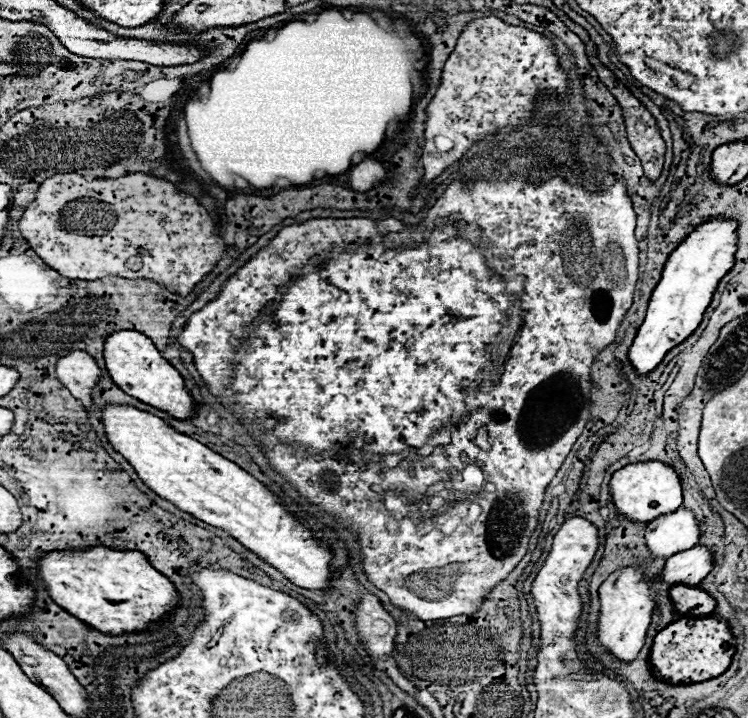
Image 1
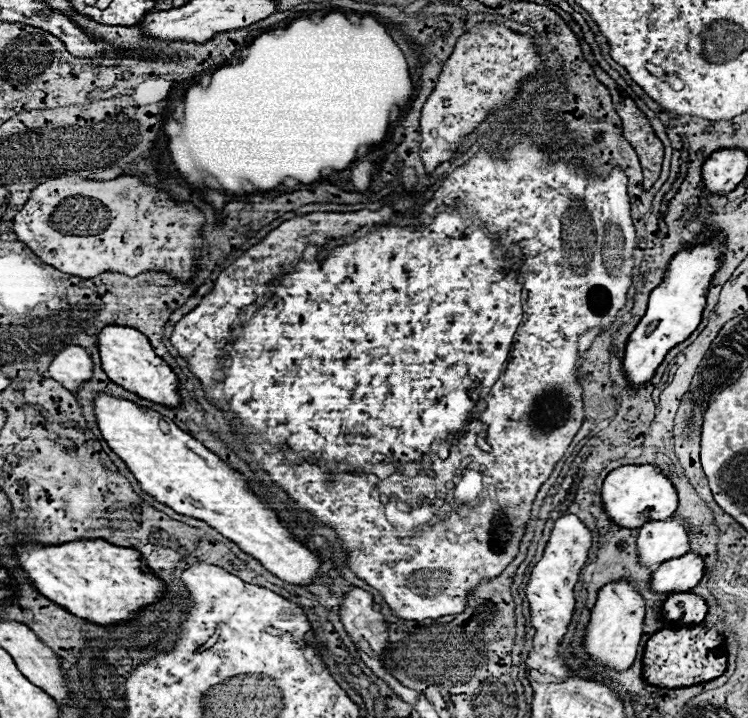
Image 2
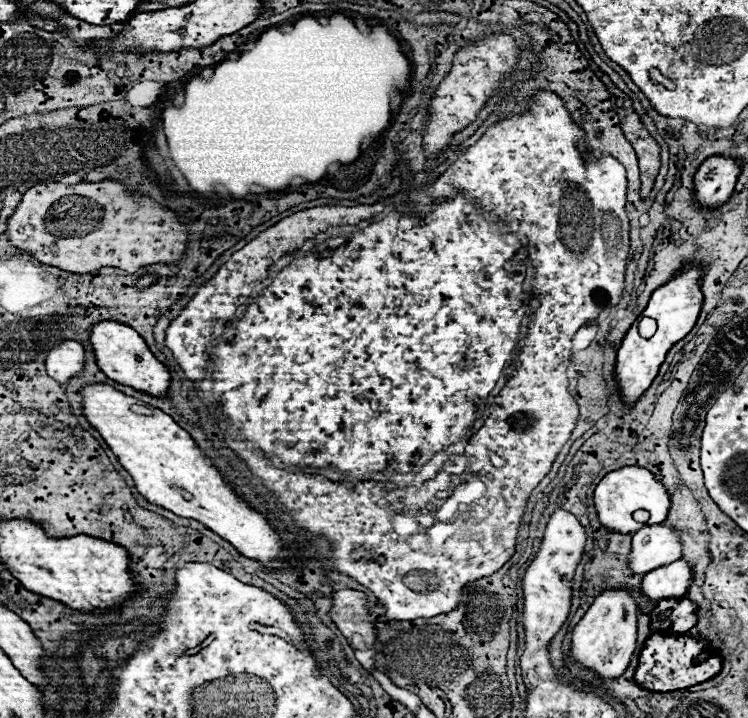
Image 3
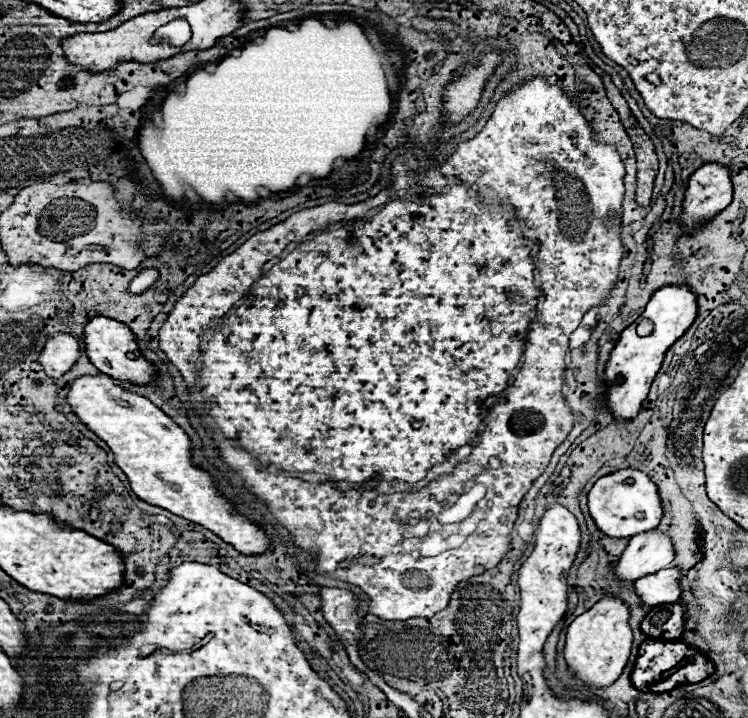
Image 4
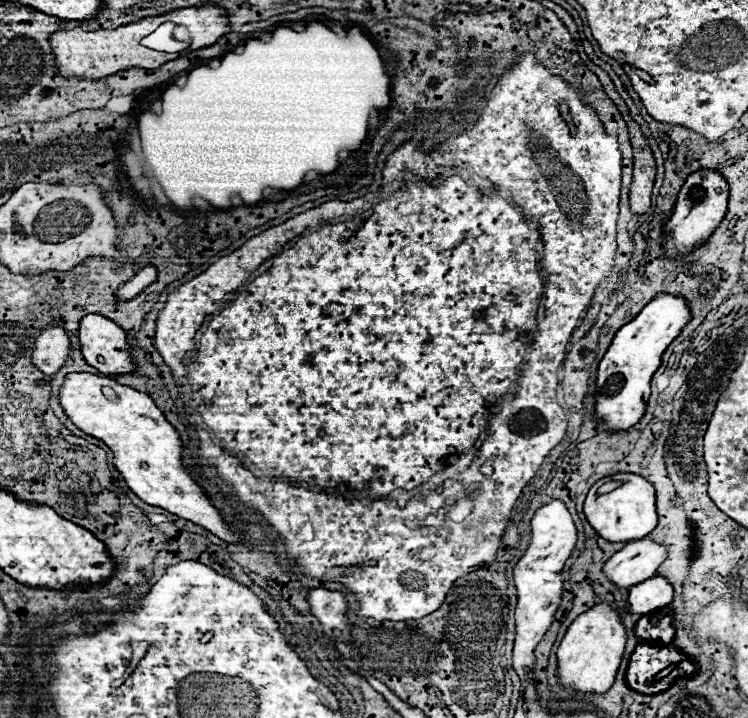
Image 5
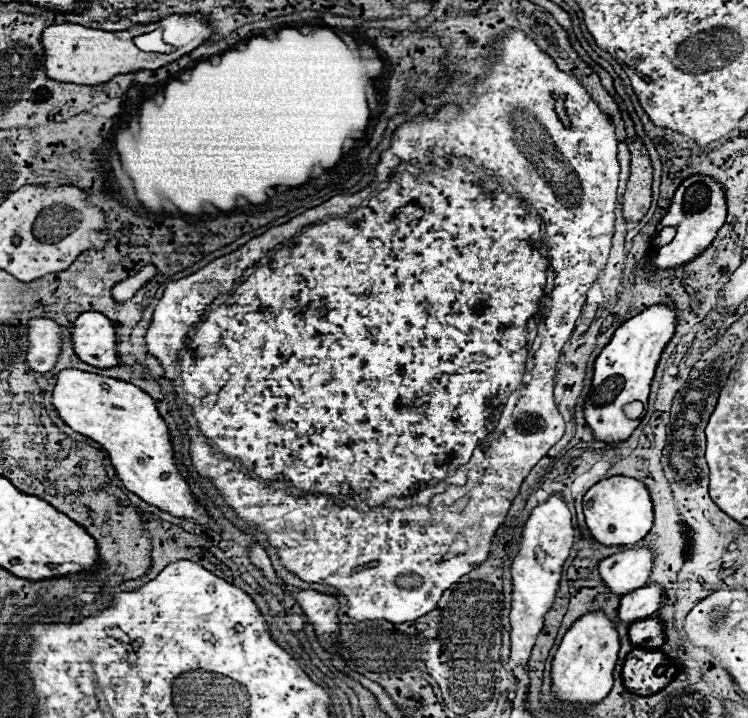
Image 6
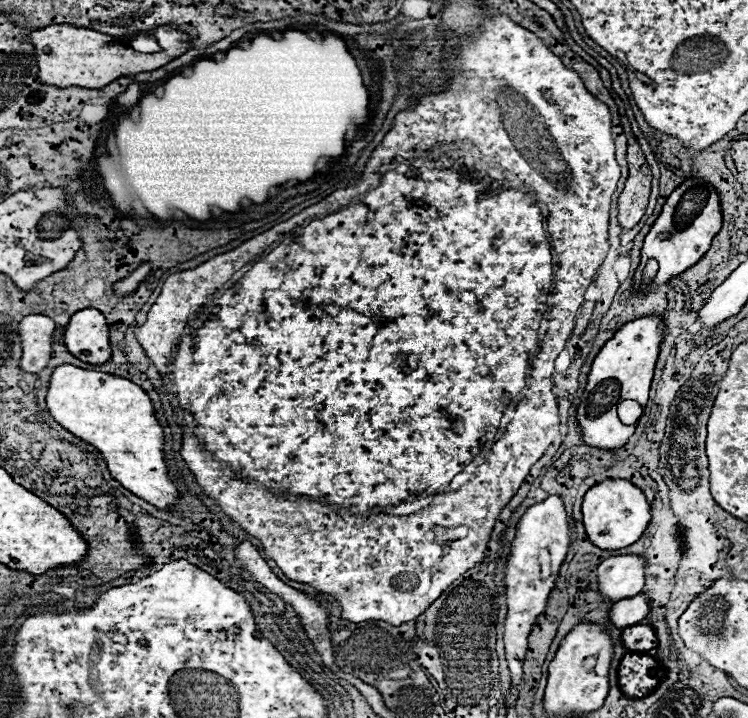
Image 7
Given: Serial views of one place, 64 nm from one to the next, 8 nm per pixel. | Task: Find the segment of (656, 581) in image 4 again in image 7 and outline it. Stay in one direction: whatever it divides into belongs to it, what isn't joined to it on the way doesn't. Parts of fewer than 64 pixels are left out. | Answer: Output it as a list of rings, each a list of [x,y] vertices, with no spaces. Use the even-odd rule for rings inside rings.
[[[638,594],[634,598],[624,598],[622,602],[612,604],[610,612],[608,612],[608,620],[612,626],[616,628],[628,628],[638,624],[648,610],[648,602],[644,594]]]

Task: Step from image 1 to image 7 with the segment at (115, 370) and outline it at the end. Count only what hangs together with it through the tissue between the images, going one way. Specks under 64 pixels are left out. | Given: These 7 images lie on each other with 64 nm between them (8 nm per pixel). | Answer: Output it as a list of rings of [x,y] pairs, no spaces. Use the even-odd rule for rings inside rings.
[[[84,308],[70,316],[64,326],[64,346],[82,362],[104,364],[110,360],[108,324],[96,308]]]

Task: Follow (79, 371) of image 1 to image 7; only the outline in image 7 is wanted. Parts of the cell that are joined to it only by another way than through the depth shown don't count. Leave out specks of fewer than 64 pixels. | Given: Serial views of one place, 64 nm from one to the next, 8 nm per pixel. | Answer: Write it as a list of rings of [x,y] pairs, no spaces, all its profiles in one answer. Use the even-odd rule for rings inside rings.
[[[26,316],[20,326],[20,344],[22,344],[22,358],[20,370],[24,372],[40,372],[46,368],[52,356],[52,334],[54,322],[46,316]]]

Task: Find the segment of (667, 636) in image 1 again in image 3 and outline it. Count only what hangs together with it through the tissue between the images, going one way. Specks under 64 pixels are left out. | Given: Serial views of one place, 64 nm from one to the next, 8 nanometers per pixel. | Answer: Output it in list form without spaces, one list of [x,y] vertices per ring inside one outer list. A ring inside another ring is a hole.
[[[652,634],[640,652],[638,668],[634,674],[634,680],[644,690],[658,690],[658,692],[670,692],[670,690],[682,690],[696,684],[702,684],[722,670],[722,658],[716,650],[710,650],[704,642],[698,638],[692,638],[688,634],[678,636],[664,636],[664,634]]]

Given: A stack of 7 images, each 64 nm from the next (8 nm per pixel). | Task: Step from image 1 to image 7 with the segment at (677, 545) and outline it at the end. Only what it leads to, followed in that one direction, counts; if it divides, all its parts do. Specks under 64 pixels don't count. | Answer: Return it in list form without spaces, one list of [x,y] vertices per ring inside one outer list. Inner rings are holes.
[[[610,556],[598,566],[598,594],[604,602],[618,602],[638,594],[644,586],[640,556]]]

